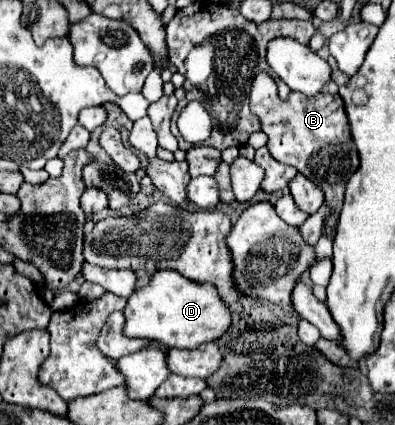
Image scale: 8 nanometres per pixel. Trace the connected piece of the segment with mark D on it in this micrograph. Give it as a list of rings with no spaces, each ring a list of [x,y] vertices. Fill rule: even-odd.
[[[158,270],[146,286],[136,290],[126,302],[124,316],[126,336],[150,338],[164,348],[194,350],[200,344],[220,338],[232,326],[232,312],[212,284],[188,280],[174,270]]]

